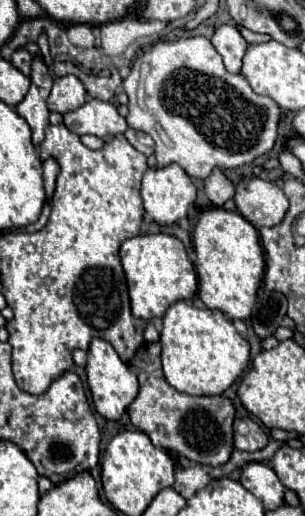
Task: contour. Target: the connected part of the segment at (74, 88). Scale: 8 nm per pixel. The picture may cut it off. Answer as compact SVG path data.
M65 75L55 79L51 95L47 99L47 107L49 111L67 113L67 111L75 111L85 101L87 101L87 91L83 83L75 75Z

